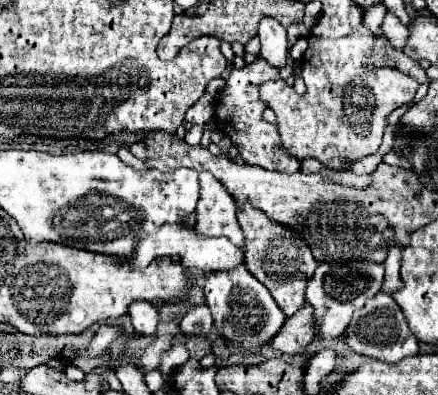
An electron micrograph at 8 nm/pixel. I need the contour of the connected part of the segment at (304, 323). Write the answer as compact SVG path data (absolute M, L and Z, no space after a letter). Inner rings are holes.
M305 301L301 311L297 315L289 317L281 329L281 333L268 345L281 349L287 355L297 355L307 349L307 345L313 341L313 307Z

